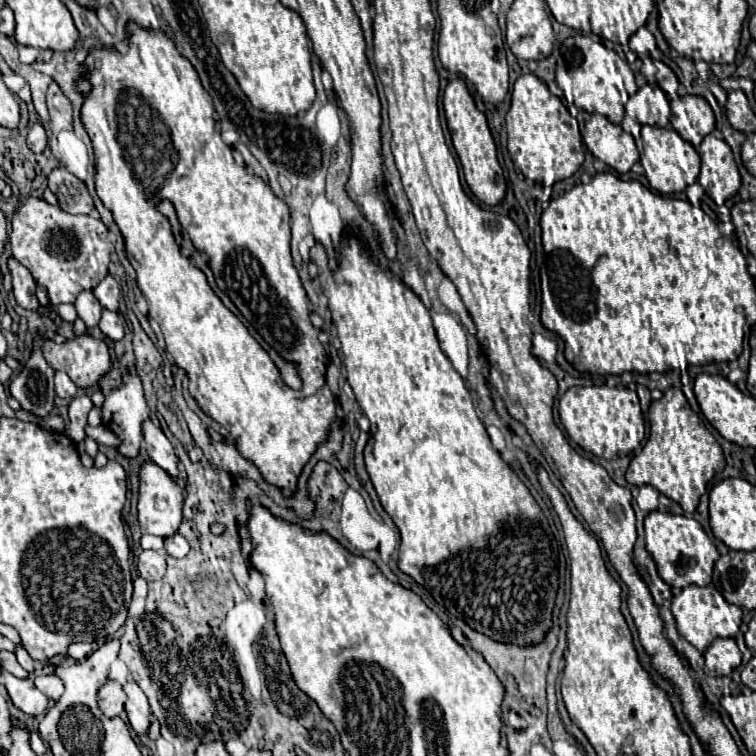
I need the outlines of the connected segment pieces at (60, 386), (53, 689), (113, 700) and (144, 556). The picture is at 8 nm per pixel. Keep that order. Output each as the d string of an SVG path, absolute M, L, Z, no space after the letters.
M56 372L56 376L54 376L54 384L56 384L56 394L60 396L60 398L74 398L76 396L76 392L78 392L78 386L70 380L70 376L68 374L64 374L64 372Z
M50 674L50 676L34 676L34 684L36 684L38 690L42 690L52 700L58 700L60 694L64 692L64 686L62 686L60 678L54 676L54 674Z
M108 680L100 690L98 690L98 706L100 710L104 712L104 716L108 718L114 718L114 716L120 716L122 710L124 710L124 700L126 700L126 694L124 694L124 688L120 682L116 680Z
M144 550L138 556L138 572L144 580L160 580L166 572L166 560L160 552L154 550Z

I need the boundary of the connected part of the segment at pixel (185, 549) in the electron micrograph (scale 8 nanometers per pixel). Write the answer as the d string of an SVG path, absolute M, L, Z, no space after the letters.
M174 534L174 536L166 538L164 542L166 542L166 552L168 552L172 558L184 558L190 550L190 545L186 542L186 538L180 536L180 534Z

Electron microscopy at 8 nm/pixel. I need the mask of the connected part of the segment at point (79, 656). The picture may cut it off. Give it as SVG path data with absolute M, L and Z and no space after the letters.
M72 644L68 648L68 656L74 658L74 660L82 660L86 658L93 651L91 644Z

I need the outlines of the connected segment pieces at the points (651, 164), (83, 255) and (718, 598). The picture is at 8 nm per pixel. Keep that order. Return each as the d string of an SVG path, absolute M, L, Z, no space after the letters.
M642 126L641 148L639 162L646 170L646 178L652 190L660 194L674 194L686 190L686 186L694 184L700 174L700 154L694 146L676 134L672 128L656 128L656 126Z
M26 198L12 216L10 234L12 256L24 264L34 280L46 288L50 304L74 304L82 290L94 290L94 286L108 274L112 242L108 240L108 228L102 220L86 214L72 216L60 206L52 206L42 198Z
M710 584L710 586L688 586L682 588L674 598L672 598L672 614L676 618L678 632L700 652L704 652L714 638L730 638L736 636L738 628L742 623L742 608L728 604L722 594Z

